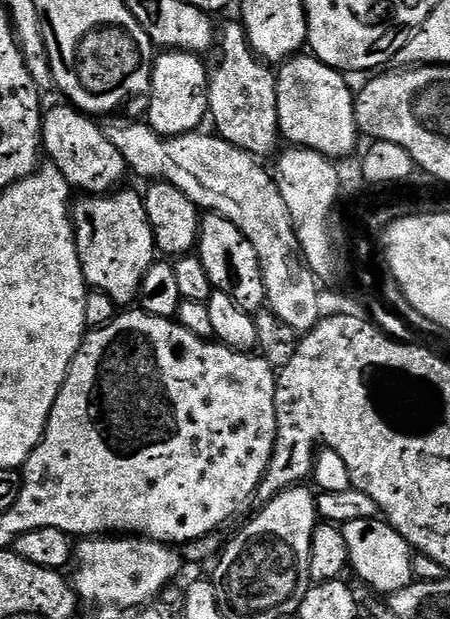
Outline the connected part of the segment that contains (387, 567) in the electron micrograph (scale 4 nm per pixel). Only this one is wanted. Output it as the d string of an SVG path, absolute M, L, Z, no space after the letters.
M373 517L356 519L341 526L344 543L350 548L350 569L366 585L375 585L383 595L389 595L408 587L416 578L414 575L415 550L390 526L389 521Z

